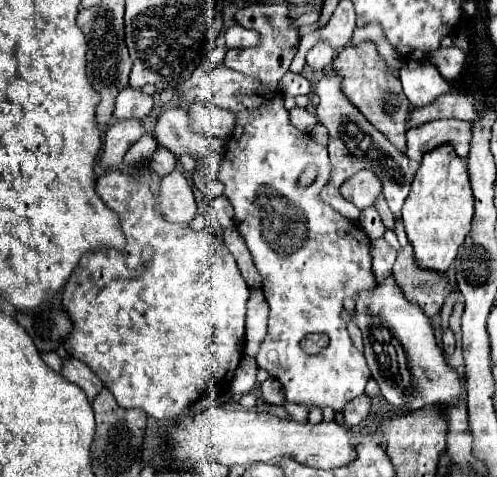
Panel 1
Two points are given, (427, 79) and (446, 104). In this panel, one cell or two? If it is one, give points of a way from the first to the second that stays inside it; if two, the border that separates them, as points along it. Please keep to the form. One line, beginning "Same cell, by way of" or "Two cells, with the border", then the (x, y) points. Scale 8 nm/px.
Two cells, with the border (416, 107), (422, 107), (426, 104), (430, 104), (430, 102), (438, 98), (438, 96), (453, 91)

